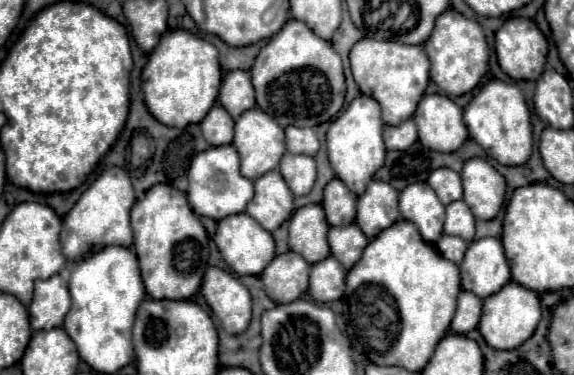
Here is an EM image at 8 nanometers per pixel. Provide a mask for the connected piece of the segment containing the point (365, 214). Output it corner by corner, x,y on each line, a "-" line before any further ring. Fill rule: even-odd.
372,180
358,198
356,224
368,238
374,238
398,218
398,192
388,182

